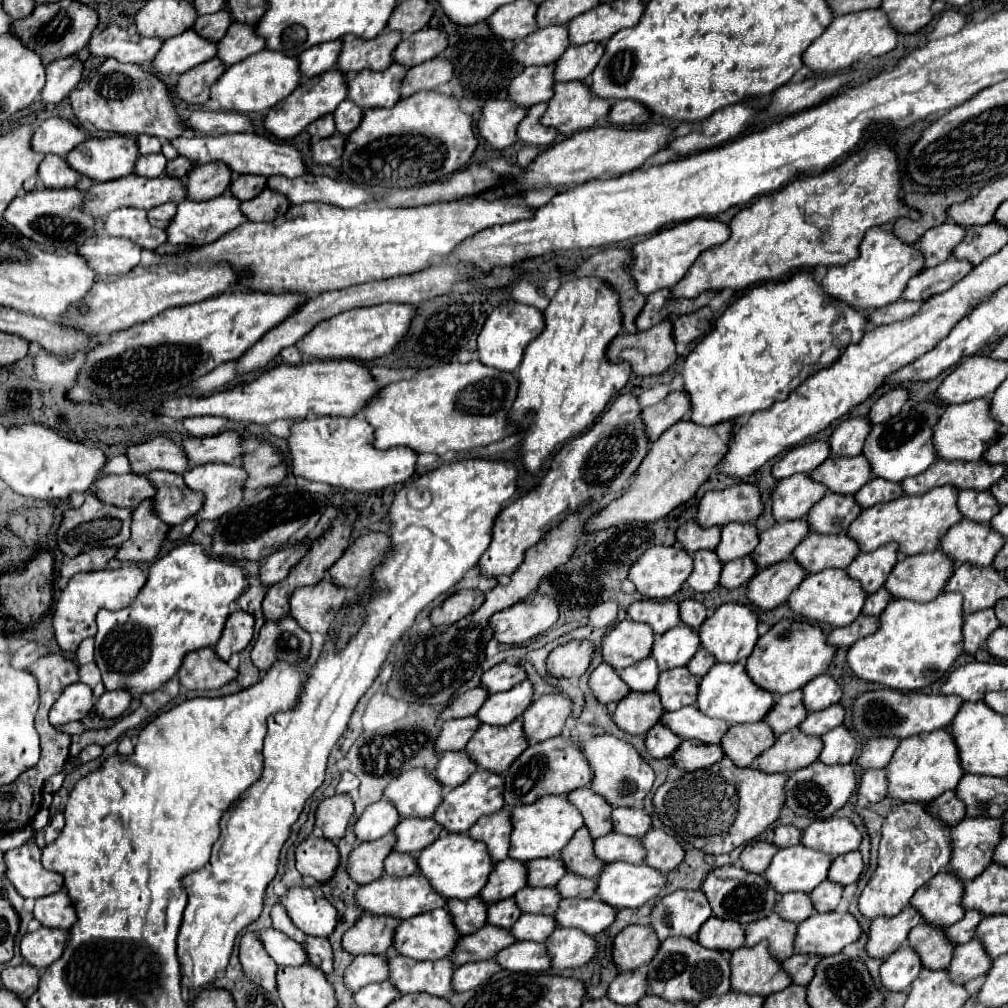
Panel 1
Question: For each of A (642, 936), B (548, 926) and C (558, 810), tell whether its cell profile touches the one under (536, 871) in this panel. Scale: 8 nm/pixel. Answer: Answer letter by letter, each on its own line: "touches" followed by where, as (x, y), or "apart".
A: apart
B: apart
C: touches (543, 857)

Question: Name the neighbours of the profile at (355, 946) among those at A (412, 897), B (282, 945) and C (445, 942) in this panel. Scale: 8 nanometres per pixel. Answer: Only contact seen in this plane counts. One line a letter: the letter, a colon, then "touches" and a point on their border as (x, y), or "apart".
A: touches (383, 914)
B: apart
C: touches (394, 935)

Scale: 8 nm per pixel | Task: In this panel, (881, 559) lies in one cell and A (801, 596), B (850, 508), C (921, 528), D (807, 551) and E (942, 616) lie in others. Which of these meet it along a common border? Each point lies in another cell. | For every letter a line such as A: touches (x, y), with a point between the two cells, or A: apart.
A: touches (858, 580)
B: apart
C: touches (884, 545)
D: touches (853, 560)
E: apart

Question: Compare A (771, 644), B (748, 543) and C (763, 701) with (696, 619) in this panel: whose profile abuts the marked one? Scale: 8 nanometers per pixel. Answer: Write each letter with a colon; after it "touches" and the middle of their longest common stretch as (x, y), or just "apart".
A: apart
B: apart
C: apart

